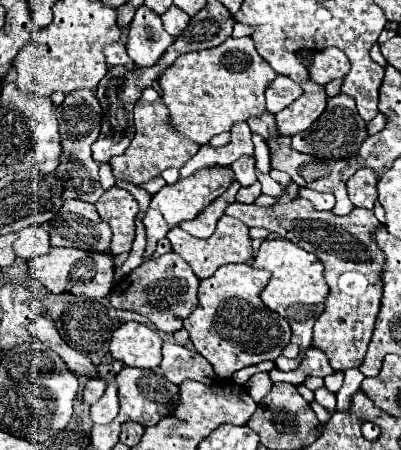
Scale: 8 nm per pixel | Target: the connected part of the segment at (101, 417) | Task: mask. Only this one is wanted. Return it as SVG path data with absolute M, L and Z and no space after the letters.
M110 382L106 386L104 396L90 406L90 418L96 424L108 424L116 418L118 414L118 396L116 396L116 384Z

